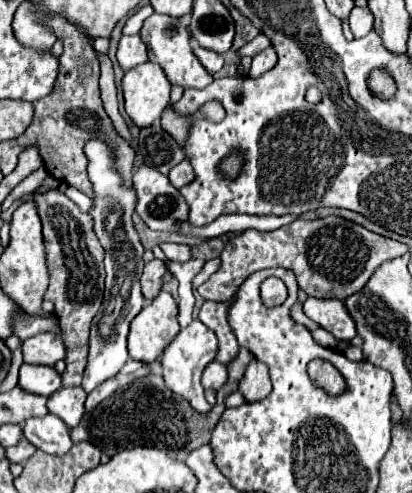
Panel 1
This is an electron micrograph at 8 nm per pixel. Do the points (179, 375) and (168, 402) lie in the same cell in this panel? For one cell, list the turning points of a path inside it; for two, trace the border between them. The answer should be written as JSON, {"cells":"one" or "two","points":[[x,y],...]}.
{"cells":"two","points":[[159,372],[163,377],[166,387],[188,401],[189,406],[194,411]]}

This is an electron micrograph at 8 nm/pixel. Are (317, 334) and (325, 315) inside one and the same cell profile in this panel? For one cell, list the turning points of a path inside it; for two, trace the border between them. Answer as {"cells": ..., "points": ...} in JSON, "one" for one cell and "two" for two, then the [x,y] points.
{"cells":"two","points":[[320,327],[332,333],[332,335],[334,335],[334,337],[336,337],[336,339],[340,341]]}

